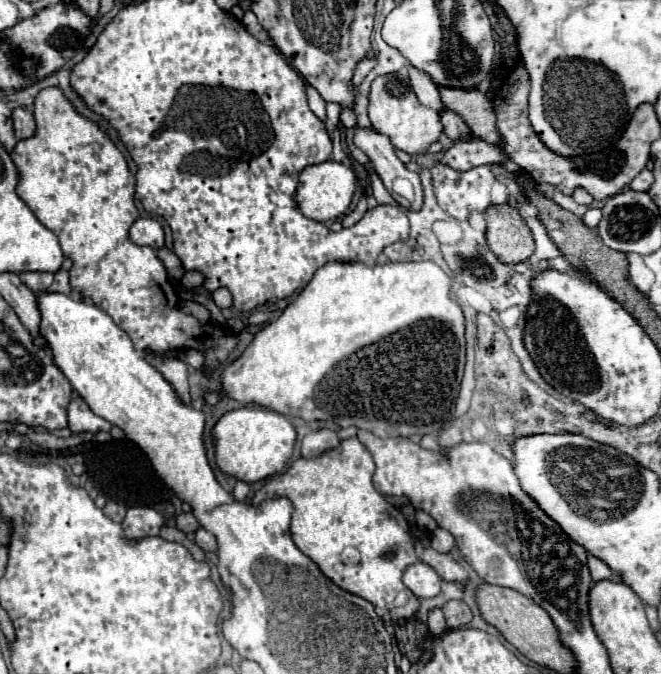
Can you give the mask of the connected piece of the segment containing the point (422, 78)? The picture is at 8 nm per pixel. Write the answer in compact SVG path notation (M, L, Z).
M410 63L406 65L406 69L410 73L410 83L412 83L414 93L418 95L418 101L430 109L444 109L444 103L440 101L440 93L436 89L436 85L432 83L432 79L424 71L418 71Z

